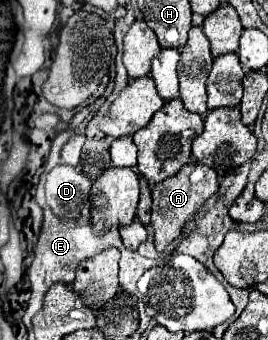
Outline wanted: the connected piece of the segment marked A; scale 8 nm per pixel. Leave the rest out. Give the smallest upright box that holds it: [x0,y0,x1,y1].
[152,161,218,251]

